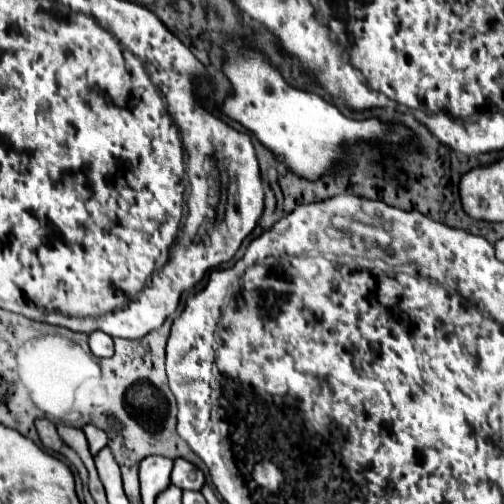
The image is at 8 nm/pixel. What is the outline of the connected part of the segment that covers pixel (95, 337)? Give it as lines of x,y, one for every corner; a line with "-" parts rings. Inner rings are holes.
92,332
90,334
90,350
98,358
110,358
114,354
114,342
104,332

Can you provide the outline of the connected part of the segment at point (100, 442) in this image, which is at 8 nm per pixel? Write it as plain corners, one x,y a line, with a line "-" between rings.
86,424
82,430
84,430
86,438
88,438
88,444
90,444
90,452
92,454
96,454
98,450
102,450
106,446
106,438
108,436
104,434
104,430
100,430
100,428
92,426
92,424

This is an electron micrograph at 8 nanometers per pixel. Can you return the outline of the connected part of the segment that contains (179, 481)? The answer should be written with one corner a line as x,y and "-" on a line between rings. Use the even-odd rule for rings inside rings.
176,458
174,470
172,470
172,484
180,486
182,490
200,490
204,484
204,474
188,460

